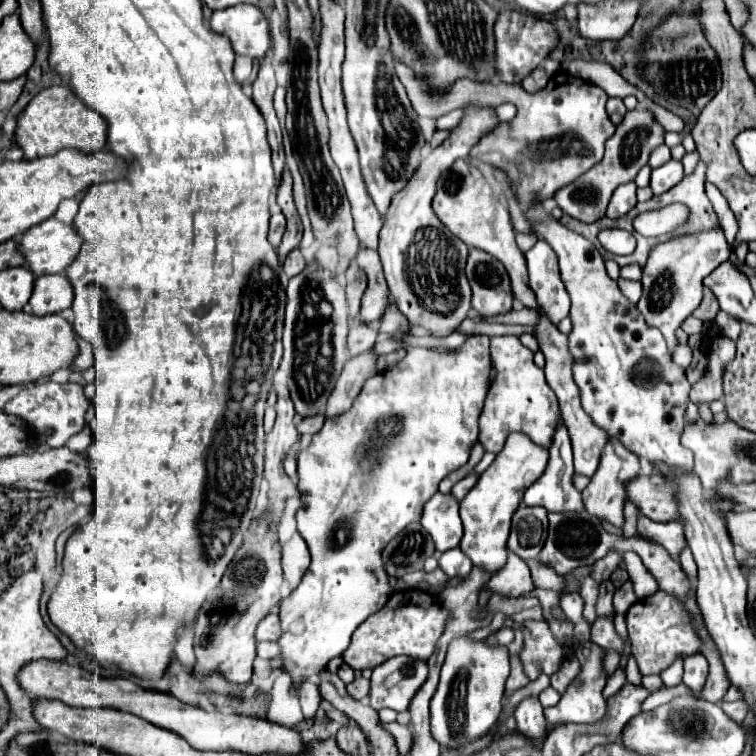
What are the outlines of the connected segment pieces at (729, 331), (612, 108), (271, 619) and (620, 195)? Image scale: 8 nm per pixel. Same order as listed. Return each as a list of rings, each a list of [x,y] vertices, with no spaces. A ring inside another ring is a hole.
[[[720,310],[720,312],[716,314],[714,322],[718,324],[718,328],[720,328],[720,332],[722,332],[724,336],[728,336],[728,338],[732,338],[732,340],[736,340],[736,336],[738,336],[738,332],[740,332],[740,320],[736,322],[736,318],[726,316],[726,314]]]
[[[610,98],[606,104],[606,110],[608,110],[608,116],[614,124],[620,124],[624,114],[626,114],[626,106],[624,106],[622,98]]]
[[[268,614],[266,620],[262,620],[262,622],[258,624],[256,638],[258,638],[258,640],[270,640],[261,642],[278,642],[280,636],[282,636],[282,628],[280,628],[280,618],[278,618],[278,614]]]
[[[628,182],[618,186],[607,207],[608,218],[620,218],[636,206],[636,184]]]

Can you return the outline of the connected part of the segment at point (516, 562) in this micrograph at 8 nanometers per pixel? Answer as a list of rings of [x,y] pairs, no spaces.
[[[510,552],[506,566],[496,574],[492,574],[492,578],[482,586],[482,590],[516,598],[516,596],[530,594],[534,590],[534,580],[530,576],[528,564]]]

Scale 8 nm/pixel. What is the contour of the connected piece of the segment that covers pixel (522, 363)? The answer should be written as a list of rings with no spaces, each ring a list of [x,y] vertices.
[[[494,336],[490,338],[490,354],[496,368],[496,380],[488,392],[484,410],[480,414],[478,440],[488,452],[498,454],[510,432],[524,432],[540,446],[550,448],[554,426],[560,420],[560,408],[556,394],[546,384],[544,370],[532,360],[532,352],[520,344],[518,336]]]

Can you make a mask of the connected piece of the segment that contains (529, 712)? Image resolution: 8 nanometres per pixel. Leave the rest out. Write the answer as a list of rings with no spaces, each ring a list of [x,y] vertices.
[[[536,696],[524,698],[518,708],[514,710],[516,718],[516,728],[528,736],[532,742],[540,742],[546,736],[546,718],[544,718],[544,708],[538,702]]]

